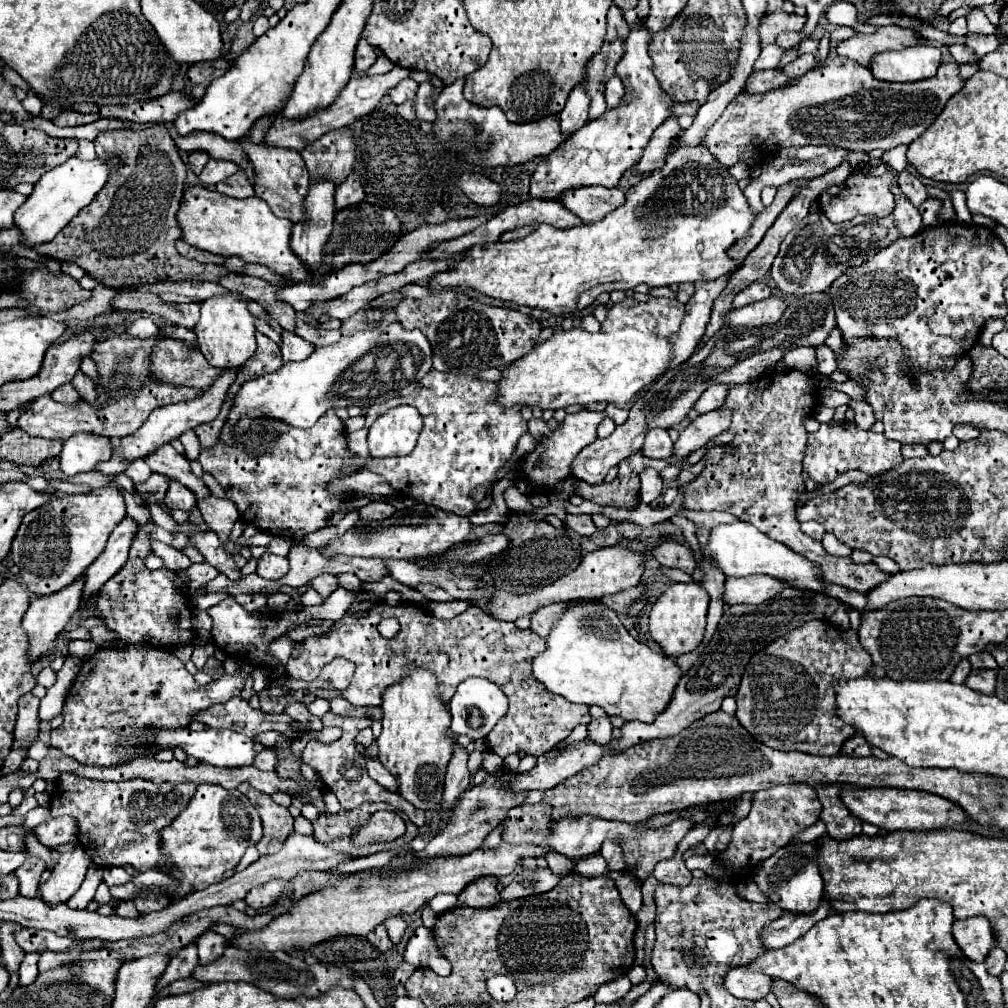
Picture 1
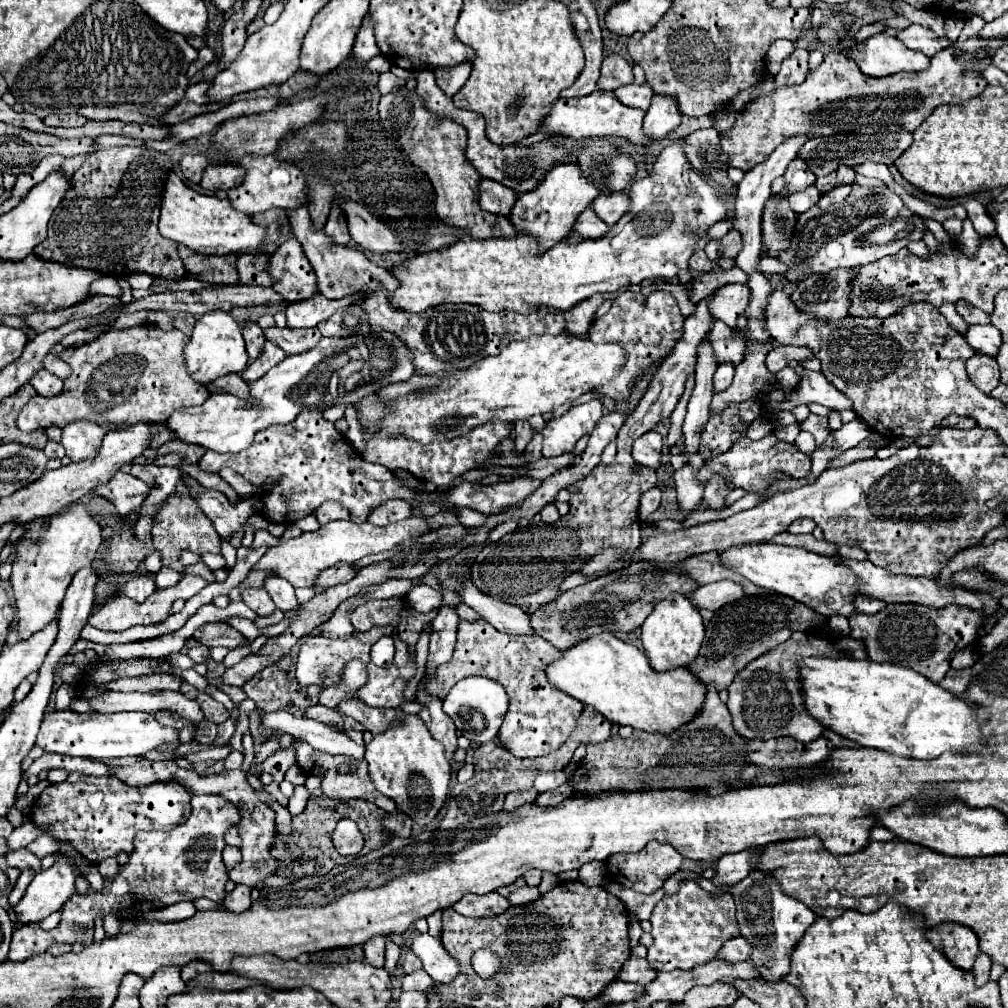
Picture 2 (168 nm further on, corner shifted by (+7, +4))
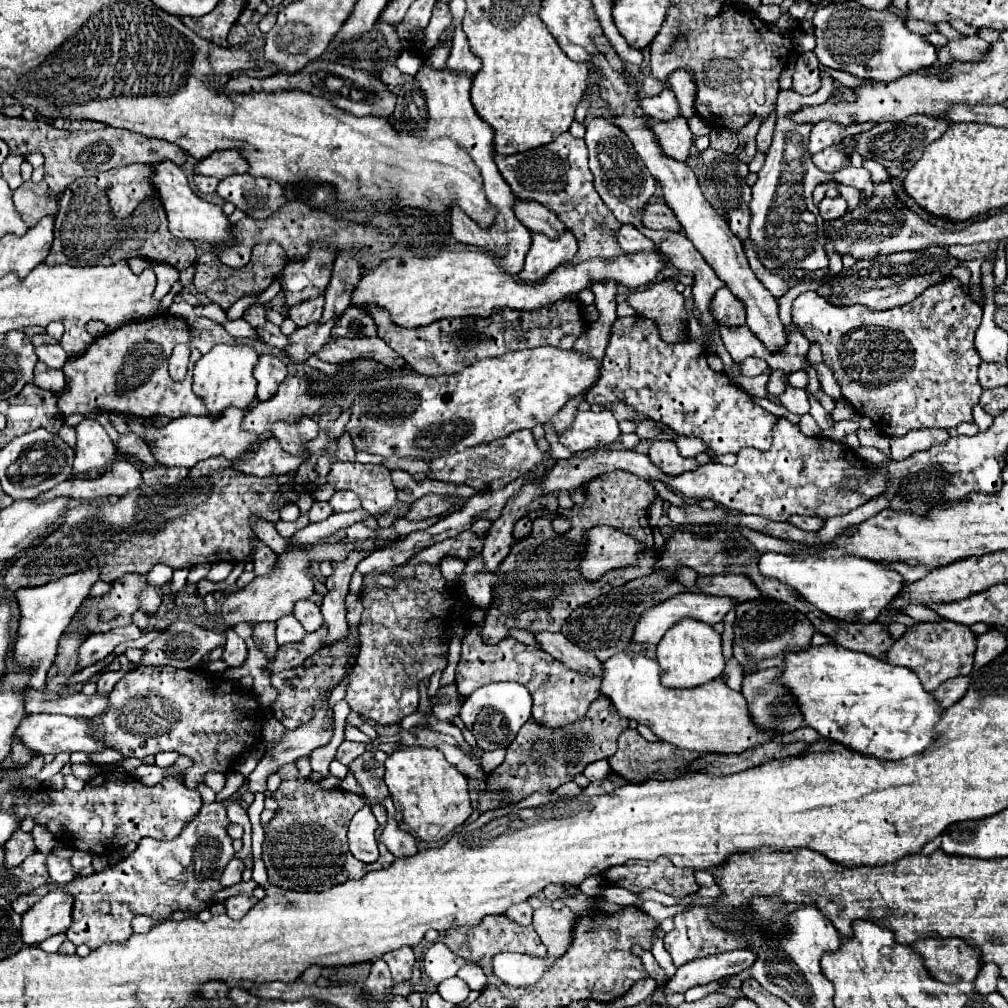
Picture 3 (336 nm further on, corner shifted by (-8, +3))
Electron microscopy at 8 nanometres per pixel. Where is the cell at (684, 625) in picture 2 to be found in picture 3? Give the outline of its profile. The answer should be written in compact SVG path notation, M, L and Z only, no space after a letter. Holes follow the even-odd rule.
M683 618L675 622L675 626L671 626L657 644L657 662L663 670L661 682L665 686L691 688L715 680L725 668L725 660L721 654L721 634L717 634L707 622Z

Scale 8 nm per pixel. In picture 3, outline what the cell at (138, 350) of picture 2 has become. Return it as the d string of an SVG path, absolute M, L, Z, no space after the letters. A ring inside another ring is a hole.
M155 316L143 322L129 322L107 336L99 336L87 352L73 356L63 366L67 376L67 392L59 396L57 408L63 416L69 414L87 414L87 412L117 412L125 416L139 416L139 418L153 418L165 414L167 418L175 420L185 414L205 416L207 406L205 402L193 394L191 388L191 372L195 362L201 358L201 352L195 348L191 350L189 372L183 382L171 380L167 374L167 360L177 344L189 344L189 326L185 320L167 316Z

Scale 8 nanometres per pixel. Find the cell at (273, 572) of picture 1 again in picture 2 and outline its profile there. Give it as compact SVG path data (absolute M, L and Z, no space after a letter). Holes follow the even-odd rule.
M266 577L264 589L268 591L268 595L272 597L272 601L276 603L276 607L282 613L290 613L292 609L298 607L296 595L294 595L294 587L288 585L288 581L280 579L280 577Z

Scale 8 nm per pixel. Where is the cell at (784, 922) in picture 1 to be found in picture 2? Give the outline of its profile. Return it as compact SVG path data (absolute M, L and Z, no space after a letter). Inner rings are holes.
M734 937L730 941L726 941L722 945L722 949L718 951L716 959L728 961L728 963L738 963L738 961L746 961L748 953L750 953L750 945L744 941L744 937Z

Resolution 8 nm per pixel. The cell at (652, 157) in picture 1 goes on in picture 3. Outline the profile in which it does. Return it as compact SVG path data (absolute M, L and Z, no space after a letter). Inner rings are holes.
M685 70L673 72L669 76L669 86L675 92L681 116L689 120L695 114L695 84L691 80L691 74L687 74Z

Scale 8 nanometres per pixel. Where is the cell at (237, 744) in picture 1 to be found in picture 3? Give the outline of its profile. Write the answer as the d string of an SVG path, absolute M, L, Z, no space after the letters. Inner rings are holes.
M29 714L19 724L19 738L37 754L59 754L59 752L103 752L107 742L95 738L95 724L89 718L63 716L63 714Z

